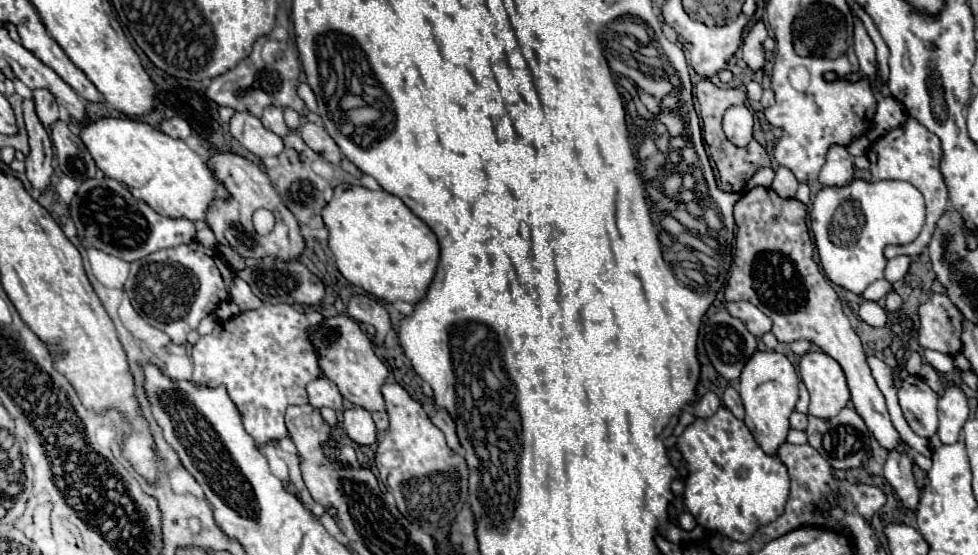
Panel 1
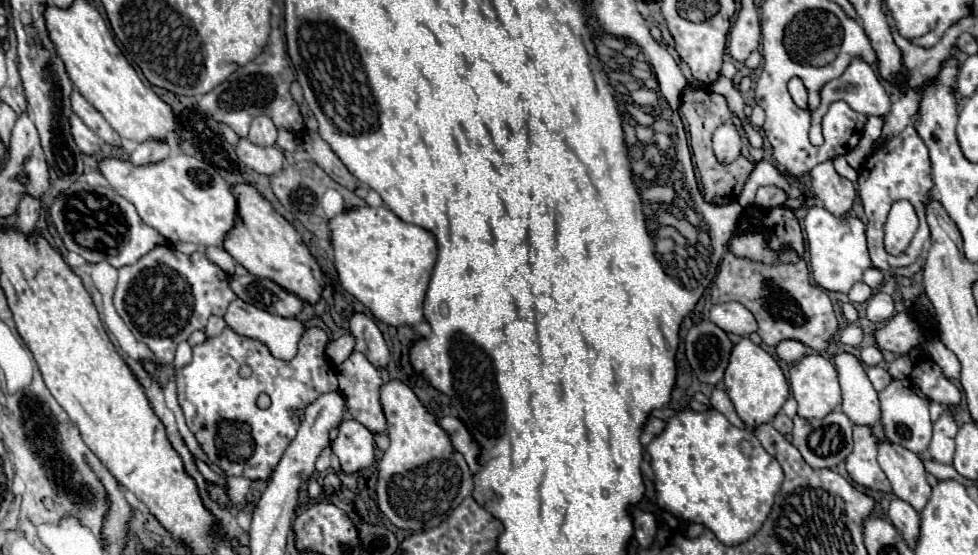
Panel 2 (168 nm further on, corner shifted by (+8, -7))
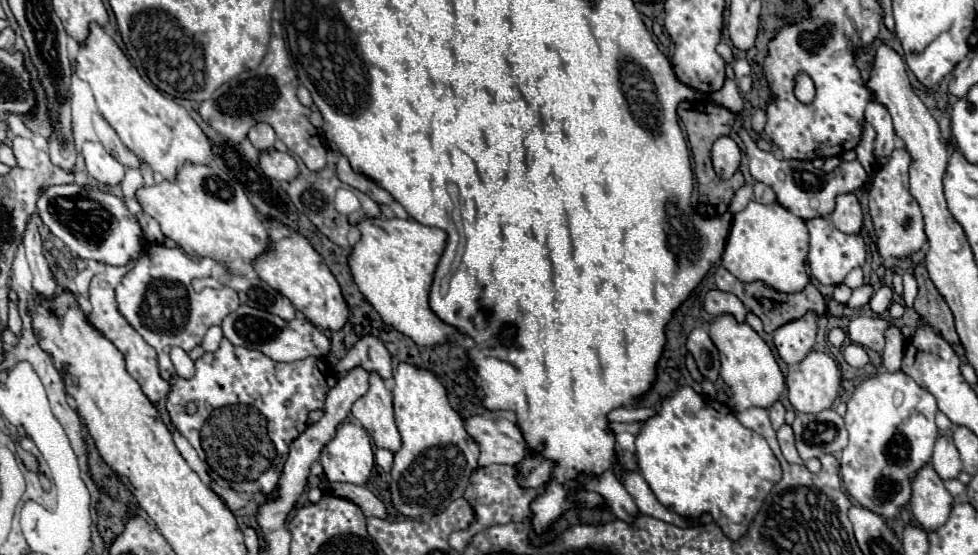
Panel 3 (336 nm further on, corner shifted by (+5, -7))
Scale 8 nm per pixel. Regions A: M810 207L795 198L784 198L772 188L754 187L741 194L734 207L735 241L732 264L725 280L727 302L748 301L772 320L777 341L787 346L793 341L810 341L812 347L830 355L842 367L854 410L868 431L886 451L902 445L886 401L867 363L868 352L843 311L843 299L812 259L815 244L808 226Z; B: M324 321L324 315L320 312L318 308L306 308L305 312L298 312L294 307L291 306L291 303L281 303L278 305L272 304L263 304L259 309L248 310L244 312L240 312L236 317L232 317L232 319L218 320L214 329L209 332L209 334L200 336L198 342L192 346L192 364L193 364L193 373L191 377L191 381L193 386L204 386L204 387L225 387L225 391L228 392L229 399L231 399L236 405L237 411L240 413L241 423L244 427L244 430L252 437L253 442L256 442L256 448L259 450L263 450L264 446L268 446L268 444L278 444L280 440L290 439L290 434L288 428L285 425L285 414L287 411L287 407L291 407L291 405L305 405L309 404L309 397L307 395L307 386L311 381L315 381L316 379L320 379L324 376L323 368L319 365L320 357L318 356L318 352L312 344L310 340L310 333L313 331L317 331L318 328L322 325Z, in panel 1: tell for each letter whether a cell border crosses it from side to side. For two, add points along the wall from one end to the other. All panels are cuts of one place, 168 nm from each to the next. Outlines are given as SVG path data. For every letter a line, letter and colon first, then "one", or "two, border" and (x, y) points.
A: one
B: one

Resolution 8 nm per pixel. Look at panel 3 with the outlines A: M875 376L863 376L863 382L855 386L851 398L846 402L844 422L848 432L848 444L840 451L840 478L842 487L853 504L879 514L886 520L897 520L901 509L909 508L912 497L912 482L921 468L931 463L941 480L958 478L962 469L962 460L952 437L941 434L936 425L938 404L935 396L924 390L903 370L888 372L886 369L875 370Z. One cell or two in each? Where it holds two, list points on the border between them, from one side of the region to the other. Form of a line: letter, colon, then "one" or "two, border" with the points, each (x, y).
A: two, border (941, 434), (933, 444), (932, 458), (930, 460), (933, 464)

